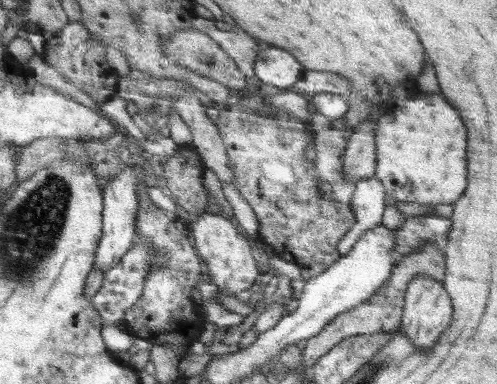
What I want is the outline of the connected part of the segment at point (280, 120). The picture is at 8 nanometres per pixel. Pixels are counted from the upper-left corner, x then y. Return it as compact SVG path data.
M232 106L226 112L220 111L216 118L216 127L225 144L228 166L234 172L233 182L240 195L250 204L259 221L257 238L266 244L276 256L283 256L288 262L294 262L301 268L322 264L330 267L340 258L337 245L346 232L356 224L356 217L350 204L342 204L324 197L320 190L321 176L316 171L314 161L306 158L306 148L314 146L312 134L304 128L302 122L294 122L296 115L277 109L274 117L264 117L254 110L244 110Z

